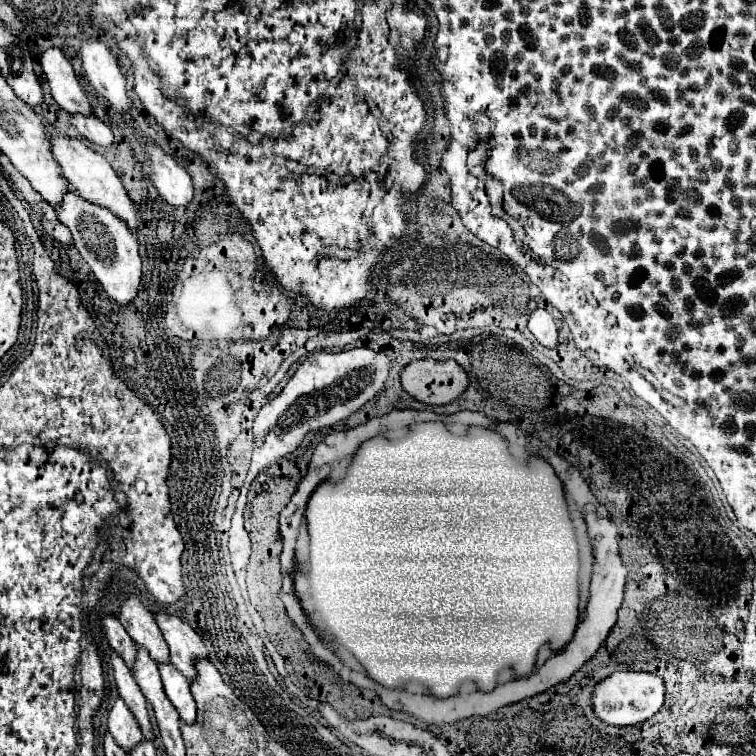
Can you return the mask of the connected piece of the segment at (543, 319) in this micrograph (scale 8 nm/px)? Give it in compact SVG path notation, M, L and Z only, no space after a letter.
M536 309L528 319L528 327L540 345L548 349L554 349L558 345L558 329L552 315L546 309Z

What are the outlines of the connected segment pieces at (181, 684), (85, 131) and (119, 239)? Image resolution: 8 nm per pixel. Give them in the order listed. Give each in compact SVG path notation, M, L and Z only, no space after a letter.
M160 663L158 669L162 675L162 683L164 683L164 691L166 691L168 699L172 701L172 705L178 709L180 717L186 723L194 723L196 721L196 703L190 695L188 679L172 663Z
M72 113L70 115L70 123L90 143L96 143L96 145L112 145L114 135L112 135L110 127L106 127L94 113L90 113L90 115Z
M66 191L62 203L54 207L56 217L70 229L74 247L80 251L82 259L90 265L96 279L104 285L104 291L120 305L126 305L136 297L140 275L142 275L142 261L138 255L138 243L128 225L116 217L110 209L96 205L92 201L82 199L74 191Z

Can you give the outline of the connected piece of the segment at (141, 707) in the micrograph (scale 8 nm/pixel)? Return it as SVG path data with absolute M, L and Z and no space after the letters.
M110 649L110 663L112 663L112 669L114 669L114 679L116 679L120 697L126 701L126 705L130 707L130 711L132 711L134 717L138 719L144 737L150 739L150 741L154 741L154 735L152 735L152 729L150 729L150 721L148 721L146 699L144 699L144 695L142 695L138 683L134 681L132 671L130 671L128 665L124 663L124 659L122 659L118 653L114 653L114 649Z

